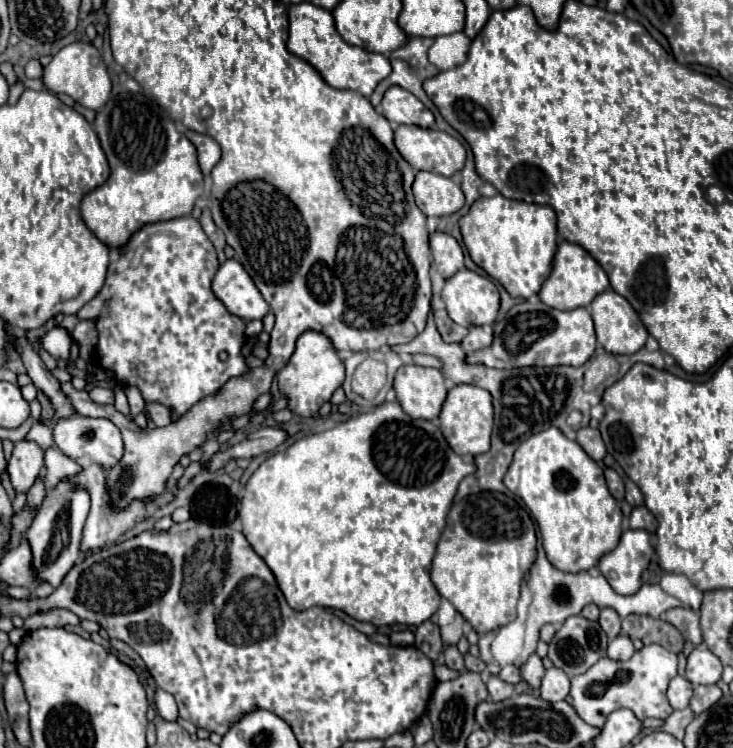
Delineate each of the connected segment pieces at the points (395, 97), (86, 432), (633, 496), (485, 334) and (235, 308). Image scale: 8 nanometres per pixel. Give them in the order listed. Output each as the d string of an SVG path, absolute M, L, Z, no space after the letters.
M391 86L385 92L381 106L383 106L383 116L389 122L419 126L419 128L431 128L435 124L431 110L425 108L423 102L417 100L411 92L399 86Z
M75 414L71 418L63 418L53 428L53 440L55 440L57 448L63 454L67 454L69 458L73 458L73 460L87 458L87 460L99 464L103 470L113 468L121 460L121 456L123 456L121 432L107 418L87 418L87 416L81 416L81 414Z
M627 478L625 480L625 500L631 504L631 506L641 506L643 504L643 494L641 490Z
M471 326L469 334L463 338L461 346L467 352L483 350L493 344L493 328L491 326Z
M227 258L219 266L213 278L213 292L231 314L245 320L263 318L269 312L269 304L263 300L255 282L237 258Z

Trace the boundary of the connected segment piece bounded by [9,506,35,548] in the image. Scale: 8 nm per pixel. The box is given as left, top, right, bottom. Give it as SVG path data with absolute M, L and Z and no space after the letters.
M27 506L23 510L23 514L15 514L13 516L13 530L11 530L11 544L9 544L9 548L17 546L21 542L21 538L25 536L25 532L29 530L29 526L33 522L33 516L35 516L35 512L31 512Z

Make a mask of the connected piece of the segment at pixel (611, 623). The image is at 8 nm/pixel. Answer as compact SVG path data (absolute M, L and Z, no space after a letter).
M603 608L601 610L599 624L607 632L609 638L615 638L621 632L621 618L619 618L619 614L613 608Z

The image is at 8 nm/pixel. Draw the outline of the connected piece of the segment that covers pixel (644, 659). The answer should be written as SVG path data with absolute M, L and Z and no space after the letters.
M649 644L637 650L627 662L601 658L585 674L571 678L571 692L567 702L575 708L581 720L601 728L607 714L619 708L629 708L639 720L661 718L665 720L673 708L667 702L667 684L677 676L677 656L659 644Z

